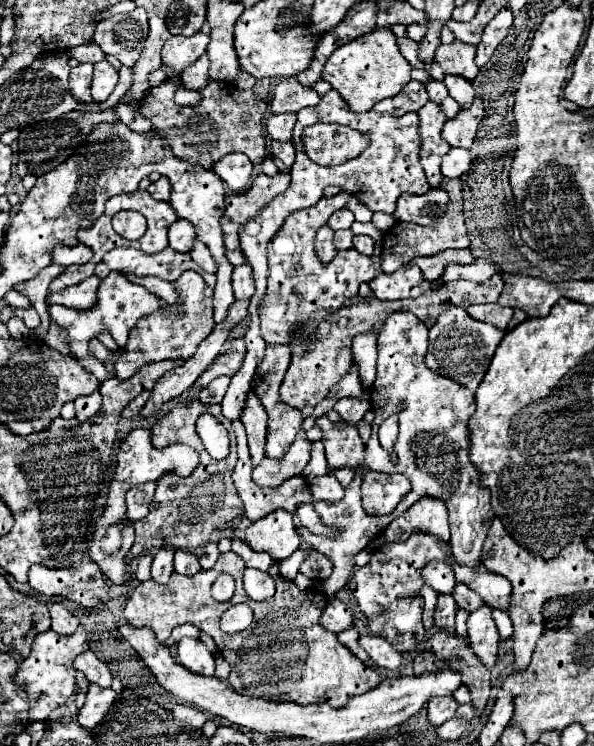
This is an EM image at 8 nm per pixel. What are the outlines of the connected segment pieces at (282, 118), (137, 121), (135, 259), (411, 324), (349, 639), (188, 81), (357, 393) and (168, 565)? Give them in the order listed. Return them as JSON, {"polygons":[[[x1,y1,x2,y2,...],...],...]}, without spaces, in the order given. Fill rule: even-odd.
{"polygons":[[[287,112,287,114,273,114,269,120,267,120,267,134,273,138,273,140,279,140,279,142,289,142,293,138,293,126,295,126,295,120,297,120,297,114,295,112]],[[131,100,128,104,131,104,131,106,135,108,134,121,129,125,129,128,134,132,149,132,152,128,152,124,147,118,140,114,140,102,137,102,137,100]],[[115,248,105,254,103,262,109,266,109,270,117,270,121,274,135,274,135,276,157,276,167,282,175,282,185,270,195,270,203,276,207,286,215,286,217,276,203,272,189,254,175,252,171,248,165,248,157,254,145,254,135,248]],[[395,312,387,318,377,336,377,378,371,386,375,412,373,434,365,450,365,466,375,472,403,474,411,480,411,504,421,496,443,498,451,514,451,546,459,564,477,566,487,530,495,518,489,490,481,486,481,472,469,460,469,420,475,412,475,396,455,380,439,376,425,366,427,326,409,312],[389,416,399,418,399,438,395,442,397,464,377,440,377,430]],[[353,624,353,628,349,628,349,630,343,630,343,632,339,632,337,634,339,636,339,642,345,646,345,648,349,648,359,660,363,660,363,662,367,662,369,660,369,656,367,656,367,652,359,646,359,628]],[[201,56,199,60,195,60,195,64,191,64,191,68,185,68,181,72,181,80,183,80,183,86,187,90,205,88,207,82,211,80,209,78,209,60,207,60,207,56]],[[353,364,351,372,349,372,345,378,341,378,341,380,331,388,329,396,335,398,335,400,339,400,339,398,349,398,349,396,355,396,355,398,369,398,367,392,365,392,365,388,363,388,363,384,361,384,361,380,359,380,357,364]],[[162,548,157,552,157,556,153,558,151,564,151,576,153,580,157,580,159,584,165,584,173,572,173,554,172,548]]]}

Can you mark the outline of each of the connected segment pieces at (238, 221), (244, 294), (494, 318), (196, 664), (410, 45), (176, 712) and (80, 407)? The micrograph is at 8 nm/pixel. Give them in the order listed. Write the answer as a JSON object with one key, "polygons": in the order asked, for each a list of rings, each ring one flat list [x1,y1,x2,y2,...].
{"polygons":[[[259,174,247,192,225,198,227,208,221,218,221,226,225,232,227,250,239,248,239,228,257,216,257,212,261,212,263,206,267,206,275,196,283,194,289,188,289,180,289,174,277,174,275,178]],[[249,264,235,266,233,270,233,292,235,298,251,298,255,294,255,278]],[[475,304,471,308,467,308,467,314,473,320,481,320,481,322,489,322,495,328,499,328,501,332,507,330,507,324,513,316,513,308,505,308,501,304]],[[199,638,179,640,177,642,177,658,187,670,199,672,201,676,213,676,213,672,215,672,213,654,205,648,205,644]],[[407,36,397,38,397,44,401,48,401,54,405,56,405,60,409,60,409,64,413,68,425,68,427,64,423,64,423,60,419,58,419,42,415,42]],[[177,704,173,708,173,716,179,718,183,724,191,726,191,728,203,728,203,724,207,722,207,714,193,708,193,706,185,706,185,704]],[[99,390,91,392,91,396,79,396,75,400,75,412,77,412,75,416,77,416,77,420,91,418,99,408,101,408,101,394,99,394]]]}

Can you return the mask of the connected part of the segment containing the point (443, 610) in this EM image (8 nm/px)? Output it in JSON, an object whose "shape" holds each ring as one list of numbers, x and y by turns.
{"shape":[[439,594,437,608,435,608,435,626,453,630,455,628,455,610,457,604,451,594]]}

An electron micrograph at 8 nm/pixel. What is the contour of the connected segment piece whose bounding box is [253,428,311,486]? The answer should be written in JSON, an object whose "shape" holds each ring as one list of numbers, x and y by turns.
{"shape":[[301,428,297,438,293,440,291,448,279,460,263,458,263,462,259,466,255,466,253,480,259,486,277,486,283,480,301,474,301,470,309,462,309,450,311,450,311,442,307,440,305,430]]}

